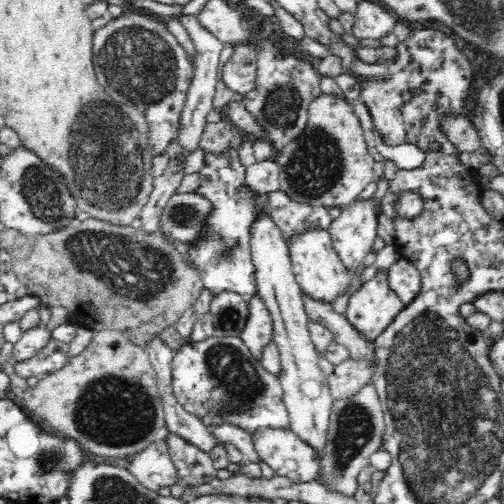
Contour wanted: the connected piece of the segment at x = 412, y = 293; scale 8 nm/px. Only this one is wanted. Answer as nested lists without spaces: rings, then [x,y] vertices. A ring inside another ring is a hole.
[[[399,257],[389,271],[390,286],[407,307],[420,294],[422,288],[420,271],[412,263],[404,261],[404,257]]]

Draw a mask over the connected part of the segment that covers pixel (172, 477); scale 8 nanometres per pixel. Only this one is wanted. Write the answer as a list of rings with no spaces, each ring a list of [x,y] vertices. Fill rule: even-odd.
[[[162,438],[140,454],[135,454],[131,460],[130,464],[126,464],[118,458],[118,466],[126,466],[150,490],[158,491],[164,486],[170,487],[177,480],[176,467]]]

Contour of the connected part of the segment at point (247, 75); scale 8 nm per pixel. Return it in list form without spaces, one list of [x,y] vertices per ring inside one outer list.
[[[252,42],[234,47],[234,54],[224,64],[222,80],[226,86],[244,95],[255,88],[257,74],[257,51]]]

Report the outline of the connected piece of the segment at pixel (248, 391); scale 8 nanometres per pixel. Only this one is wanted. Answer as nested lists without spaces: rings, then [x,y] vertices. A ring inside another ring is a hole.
[[[213,336],[204,340],[190,340],[178,348],[171,362],[173,395],[190,414],[201,418],[208,426],[231,422],[252,432],[256,428],[289,428],[288,411],[281,382],[268,373],[248,351],[245,342],[237,336]]]

